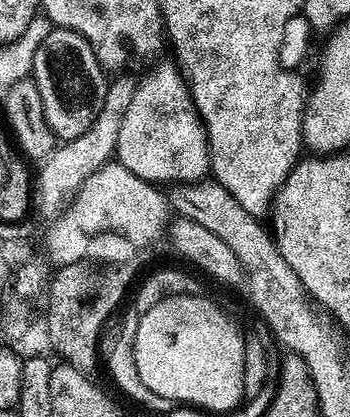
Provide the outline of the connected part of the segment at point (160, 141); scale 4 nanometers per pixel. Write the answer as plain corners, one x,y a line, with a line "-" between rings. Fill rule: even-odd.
169,63
156,65
146,77
142,76
137,81
132,102
120,122
116,160
145,183
195,183
210,172
210,147
206,141
206,127
202,125
194,99
190,97
190,87
186,84
185,76
177,63

